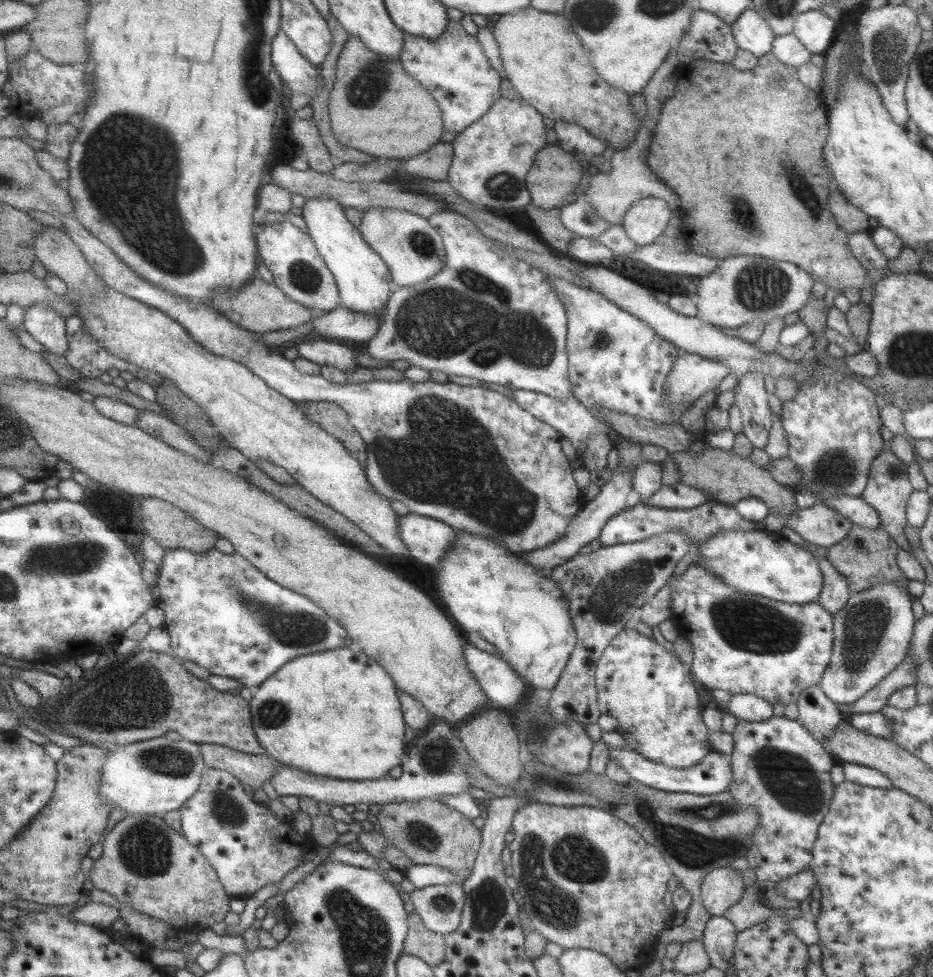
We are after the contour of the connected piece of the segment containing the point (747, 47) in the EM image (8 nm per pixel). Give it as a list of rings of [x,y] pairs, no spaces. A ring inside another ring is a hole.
[[[746,8],[730,25],[739,49],[757,59],[770,53],[774,34],[758,12]]]

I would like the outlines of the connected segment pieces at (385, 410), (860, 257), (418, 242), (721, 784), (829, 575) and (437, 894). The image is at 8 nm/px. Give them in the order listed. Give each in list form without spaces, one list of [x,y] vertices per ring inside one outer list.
[[[59,216],[59,220],[64,224],[67,234],[81,247],[96,273],[106,280],[110,288],[170,315],[175,322],[184,326],[191,339],[205,350],[243,364],[285,398],[295,403],[329,401],[339,405],[365,443],[364,478],[367,479],[371,490],[387,499],[399,500],[407,506],[409,512],[435,518],[467,534],[479,534],[487,539],[495,539],[495,542],[499,542],[507,550],[523,554],[547,547],[563,537],[570,520],[585,504],[581,489],[571,477],[575,464],[568,461],[561,451],[563,436],[552,426],[523,410],[514,400],[479,386],[431,382],[437,378],[430,378],[427,382],[411,382],[404,378],[397,381],[371,379],[361,383],[339,384],[328,381],[321,375],[303,374],[294,367],[292,360],[273,352],[269,345],[261,340],[261,333],[243,330],[206,304],[181,298],[153,284],[87,230],[77,218]]]
[[[869,229],[863,230],[861,232],[852,232],[848,234],[848,245],[850,251],[854,254],[854,257],[859,261],[859,264],[866,270],[869,271],[872,268],[876,268],[877,270],[884,269],[887,266],[887,271],[884,273],[891,273],[891,265],[888,258],[883,256],[883,253],[873,244],[871,240]]]
[[[370,208],[362,211],[357,230],[371,250],[383,259],[391,280],[399,287],[429,280],[446,263],[446,252],[439,233],[433,231],[426,218],[417,214],[393,208]]]
[[[608,748],[608,762],[613,761],[622,766],[624,771],[633,779],[644,785],[655,787],[667,792],[691,794],[717,794],[727,791],[731,782],[732,772],[729,756],[717,751],[709,751],[696,765],[685,768],[673,768],[667,765],[647,760],[629,748]]]
[[[815,554],[814,558],[817,561],[823,582],[816,602],[819,603],[819,607],[823,608],[825,612],[833,617],[845,606],[851,592],[848,589],[847,581],[835,571],[831,563],[825,558],[817,556],[817,554]]]
[[[458,884],[414,889],[409,899],[427,930],[444,935],[458,927],[464,903],[464,892]]]

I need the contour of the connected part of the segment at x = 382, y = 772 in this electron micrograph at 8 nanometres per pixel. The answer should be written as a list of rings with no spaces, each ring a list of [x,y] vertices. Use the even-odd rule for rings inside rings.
[[[352,642],[349,646],[301,655],[299,658],[293,658],[293,660],[282,664],[265,682],[261,682],[259,686],[253,688],[251,699],[248,702],[250,725],[261,748],[264,750],[264,754],[273,757],[282,764],[287,764],[314,775],[337,778],[339,780],[378,779],[387,776],[388,772],[394,766],[400,765],[401,756],[405,752],[403,746],[405,724],[403,724],[403,716],[401,716],[401,710],[399,710],[399,702],[397,702],[395,692],[396,688],[393,682],[391,682],[391,678],[387,675],[387,672],[372,658],[363,654],[357,643]]]

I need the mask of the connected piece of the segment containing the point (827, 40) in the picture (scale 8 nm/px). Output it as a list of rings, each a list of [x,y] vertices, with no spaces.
[[[819,8],[806,10],[796,16],[792,33],[809,52],[823,55],[823,52],[836,41],[837,22]]]

